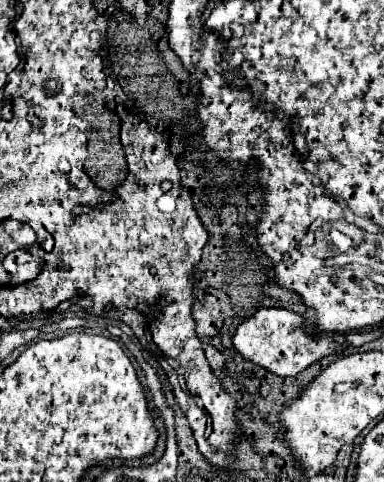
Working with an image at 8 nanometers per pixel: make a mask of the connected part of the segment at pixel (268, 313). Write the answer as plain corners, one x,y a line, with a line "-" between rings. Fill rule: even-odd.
258,309
254,315
242,319
238,329
232,337
234,349
248,361
276,373
280,377
294,377
304,371
308,365
320,361
324,355
338,353
342,345
338,343
338,335
324,333
324,335
310,335
304,331
304,321
300,315
286,311
286,309

